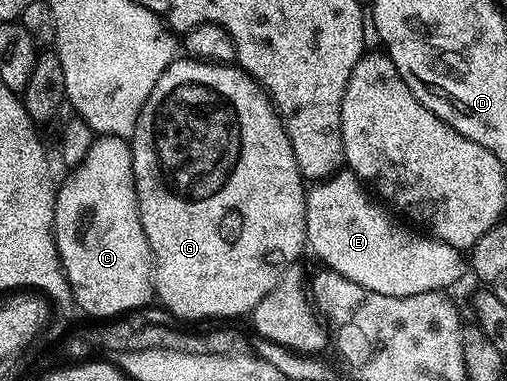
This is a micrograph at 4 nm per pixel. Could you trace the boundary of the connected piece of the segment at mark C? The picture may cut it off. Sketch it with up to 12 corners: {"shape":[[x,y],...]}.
{"shape":[[93,140],[56,191],[60,267],[100,319],[154,301],[132,147]]}

